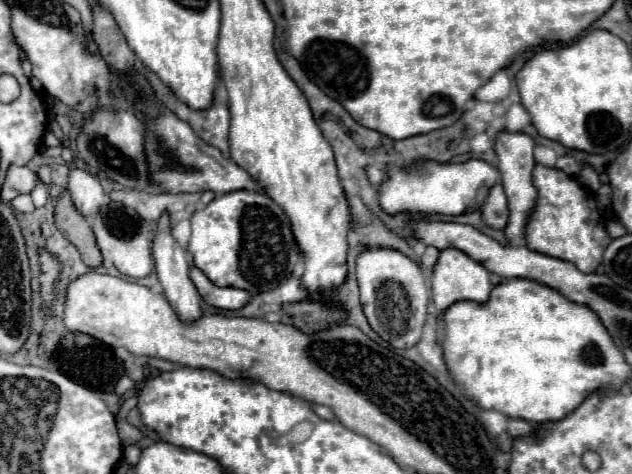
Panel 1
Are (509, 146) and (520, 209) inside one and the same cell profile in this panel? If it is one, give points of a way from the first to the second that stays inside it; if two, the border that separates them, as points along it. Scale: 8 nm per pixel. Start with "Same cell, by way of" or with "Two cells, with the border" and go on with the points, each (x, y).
Same cell, by way of (515, 178)

